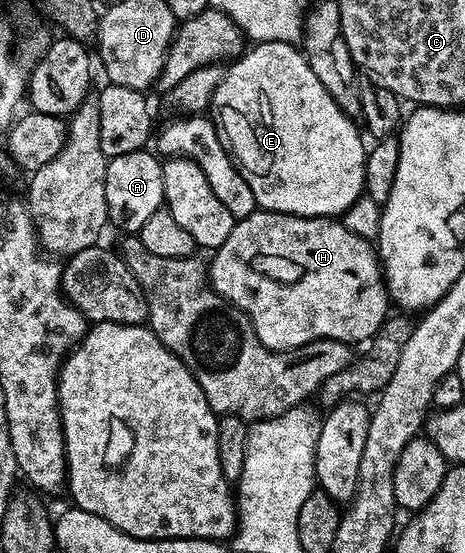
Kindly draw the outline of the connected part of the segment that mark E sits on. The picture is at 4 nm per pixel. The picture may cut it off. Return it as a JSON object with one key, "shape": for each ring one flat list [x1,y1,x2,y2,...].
{"shape":[[258,42,247,47,230,66,230,69,227,67,223,71,222,81,212,94,208,115,214,121,216,134,224,146,224,150,237,164,242,175,246,177,246,181,254,187,254,197,258,208,267,212,287,212,293,216,341,217,342,213,348,210,348,206,352,206,352,202,356,202,364,194,364,162,368,148,365,143,362,145,363,133,360,131,359,125,347,116,346,111,332,98,332,94,328,94,328,90,324,90,324,85,320,83,320,78,316,78,312,66,306,60,306,53,302,51,301,47,284,42]]}

